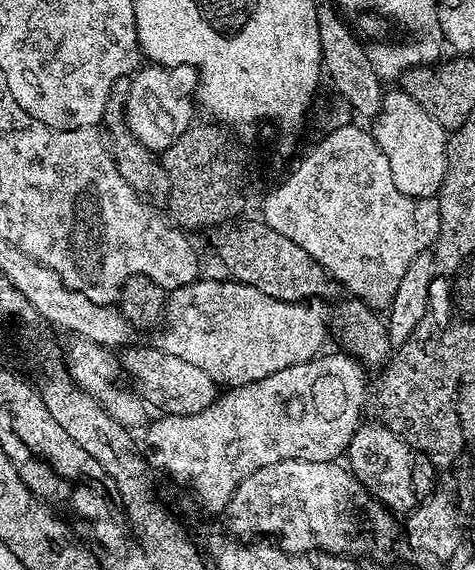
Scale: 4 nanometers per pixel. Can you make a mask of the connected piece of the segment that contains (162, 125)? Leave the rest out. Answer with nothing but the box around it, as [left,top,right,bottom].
[126,64,196,152]

